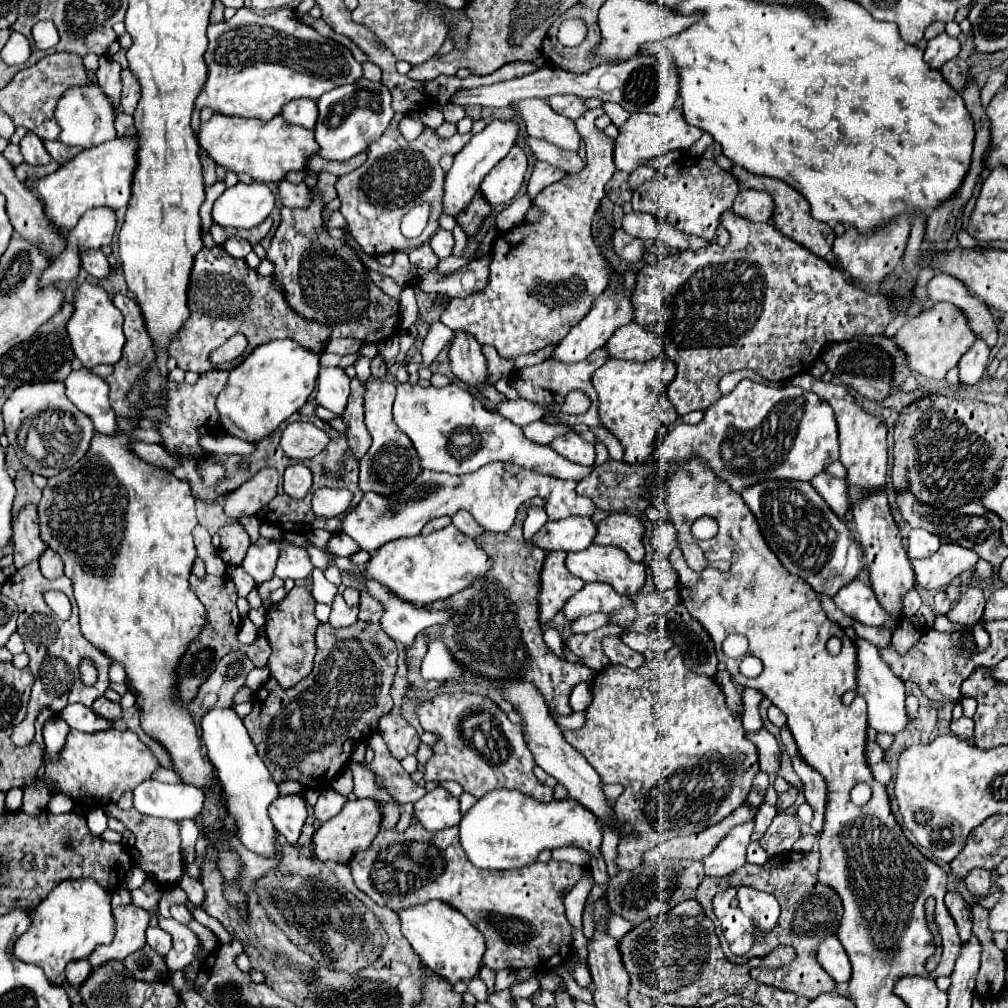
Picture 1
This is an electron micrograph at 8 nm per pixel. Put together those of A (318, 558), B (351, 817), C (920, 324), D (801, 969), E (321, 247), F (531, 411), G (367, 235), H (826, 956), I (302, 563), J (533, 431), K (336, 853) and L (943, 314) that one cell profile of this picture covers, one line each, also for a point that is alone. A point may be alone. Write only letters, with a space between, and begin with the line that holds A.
A
B K
C L
D
E
F
G
H
I
J

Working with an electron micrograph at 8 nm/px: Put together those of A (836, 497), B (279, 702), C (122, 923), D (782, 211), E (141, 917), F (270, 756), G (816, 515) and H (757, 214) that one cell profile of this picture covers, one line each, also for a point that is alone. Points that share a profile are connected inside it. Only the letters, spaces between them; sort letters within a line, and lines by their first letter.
A
B F
C E
D
G
H

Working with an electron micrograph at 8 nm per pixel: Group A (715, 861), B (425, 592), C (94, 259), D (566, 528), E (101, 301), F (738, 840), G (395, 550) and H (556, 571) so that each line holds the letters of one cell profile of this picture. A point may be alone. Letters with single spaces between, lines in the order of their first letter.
A F
B G
C
D
E
H

